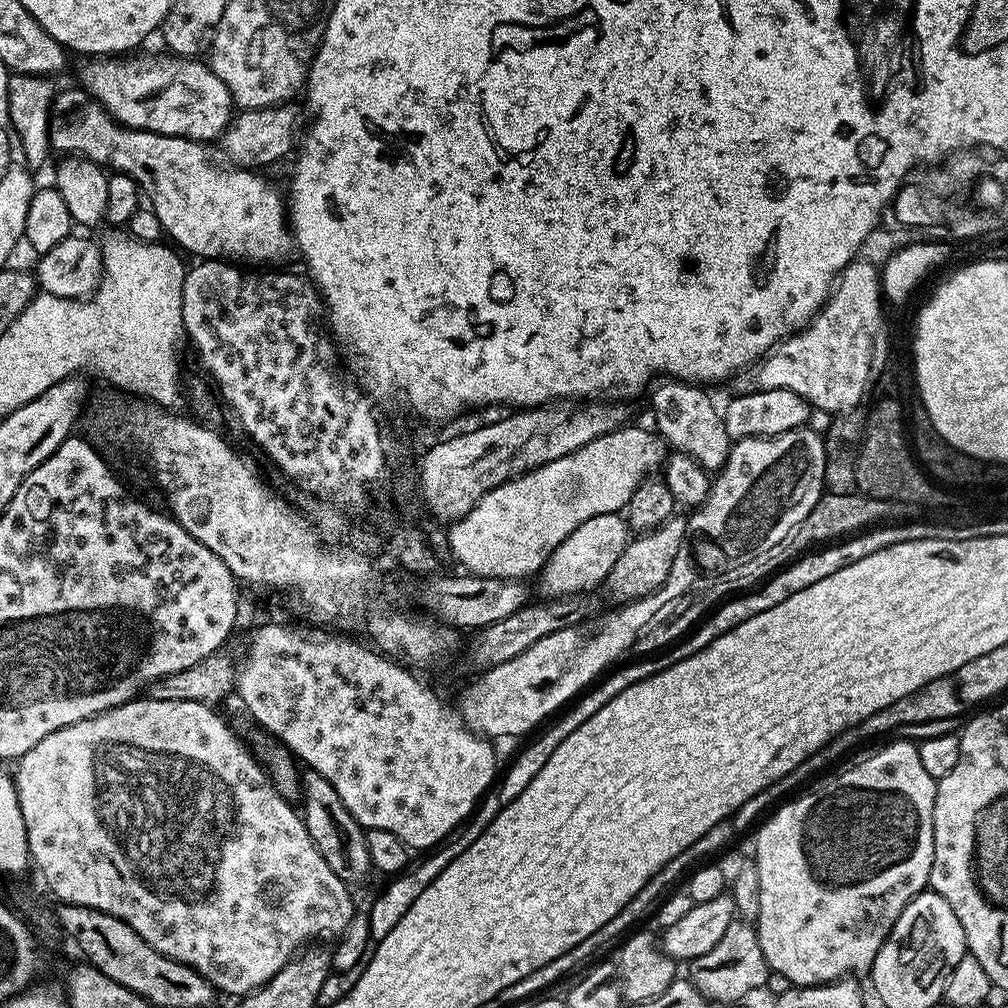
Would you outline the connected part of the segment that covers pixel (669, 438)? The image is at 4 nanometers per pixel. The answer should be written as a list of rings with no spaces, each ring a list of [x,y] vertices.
[[[675,378],[665,379],[658,384],[651,389],[652,416],[656,419],[655,431],[675,451],[694,458],[694,462],[701,464],[708,473],[719,472],[734,443],[726,434],[721,409],[716,409],[715,402],[704,393],[707,391],[703,387]]]

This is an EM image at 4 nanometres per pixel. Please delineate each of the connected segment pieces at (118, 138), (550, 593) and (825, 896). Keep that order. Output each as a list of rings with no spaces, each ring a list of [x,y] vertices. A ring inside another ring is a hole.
[[[83,87],[68,88],[64,93],[57,95],[53,99],[51,106],[51,119],[48,136],[51,140],[51,151],[59,154],[82,154],[84,159],[92,160],[96,164],[103,166],[105,169],[111,170],[113,173],[124,172],[130,178],[134,178],[134,182],[139,186],[143,199],[154,210],[154,214],[158,214],[158,222],[162,222],[164,227],[164,236],[177,249],[189,252],[190,255],[196,256],[192,258],[203,258],[205,260],[223,260],[225,262],[239,262],[244,266],[280,266],[288,255],[293,255],[294,241],[290,231],[289,221],[286,219],[286,200],[280,192],[268,180],[263,180],[260,177],[261,173],[256,170],[249,170],[247,168],[225,166],[226,168],[219,168],[210,157],[203,143],[199,140],[191,140],[190,138],[178,138],[177,136],[167,136],[166,134],[154,134],[153,132],[143,132],[142,130],[134,130],[133,128],[126,128],[123,124],[119,124],[112,115],[107,112],[100,103],[96,101],[93,96],[88,95]]]
[[[619,512],[598,514],[594,518],[586,518],[570,538],[566,538],[545,560],[538,572],[540,588],[548,598],[558,596],[574,596],[587,593],[587,588],[596,588],[605,583],[622,550],[626,550],[630,539],[627,519]]]
[[[896,740],[893,744],[878,749],[873,756],[858,761],[853,768],[846,769],[841,776],[826,781],[821,788],[816,788],[813,792],[808,792],[805,796],[790,801],[789,804],[781,803],[755,829],[757,832],[754,863],[758,870],[760,914],[754,921],[754,927],[758,934],[758,942],[762,946],[762,954],[773,973],[785,975],[792,986],[800,985],[802,987],[829,984],[844,977],[851,977],[853,974],[860,974],[858,972],[871,973],[874,958],[878,958],[878,950],[882,950],[882,942],[886,942],[894,922],[898,922],[898,914],[902,914],[902,910],[906,910],[908,903],[928,888],[930,866],[934,862],[936,782],[934,778],[930,778],[930,774],[926,774],[926,770],[922,766],[919,747],[915,743],[911,744],[908,740]]]

